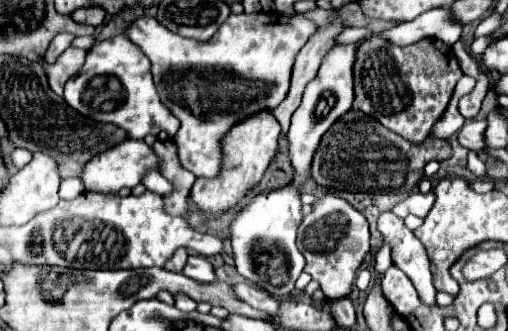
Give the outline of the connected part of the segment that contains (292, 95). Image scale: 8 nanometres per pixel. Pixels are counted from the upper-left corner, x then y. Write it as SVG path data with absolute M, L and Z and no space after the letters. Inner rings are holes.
M334 23L334 27L328 27L328 29L320 29L316 31L308 43L300 49L298 57L296 57L296 63L294 63L294 69L292 69L292 83L290 83L290 91L286 95L286 99L276 107L272 109L270 113L278 119L280 127L282 127L282 137L288 135L288 129L290 129L290 117L292 113L298 109L298 103L302 99L302 93L304 93L304 87L316 77L318 73L318 67L322 63L322 57L326 55L326 51L334 45L334 37L342 31L344 27L338 27L338 23Z

